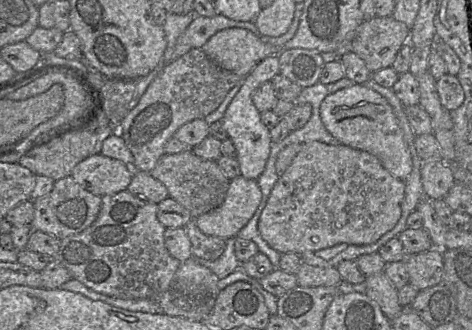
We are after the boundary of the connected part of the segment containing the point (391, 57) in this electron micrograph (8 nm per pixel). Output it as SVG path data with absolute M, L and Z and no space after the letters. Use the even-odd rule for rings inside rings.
M374 17L358 27L351 41L351 51L358 55L371 73L391 67L399 50L408 43L410 29L393 17Z

